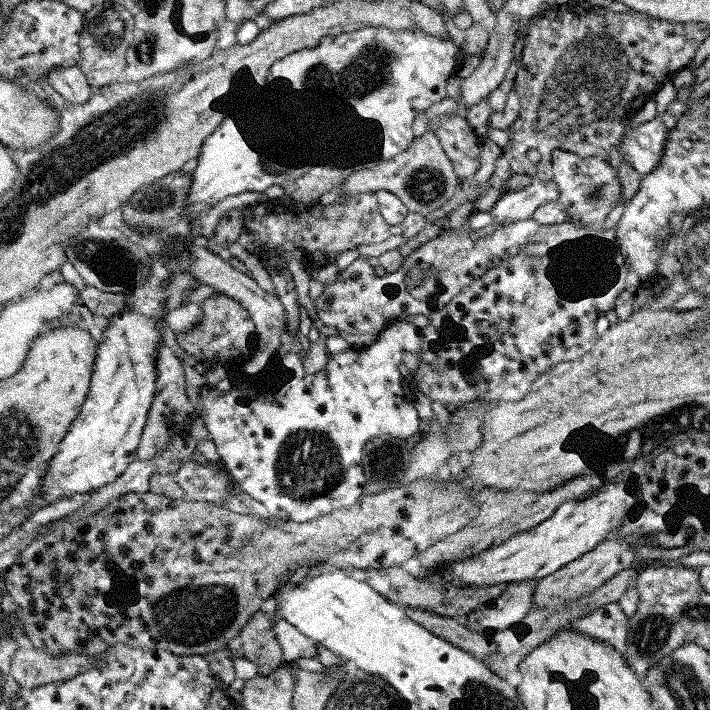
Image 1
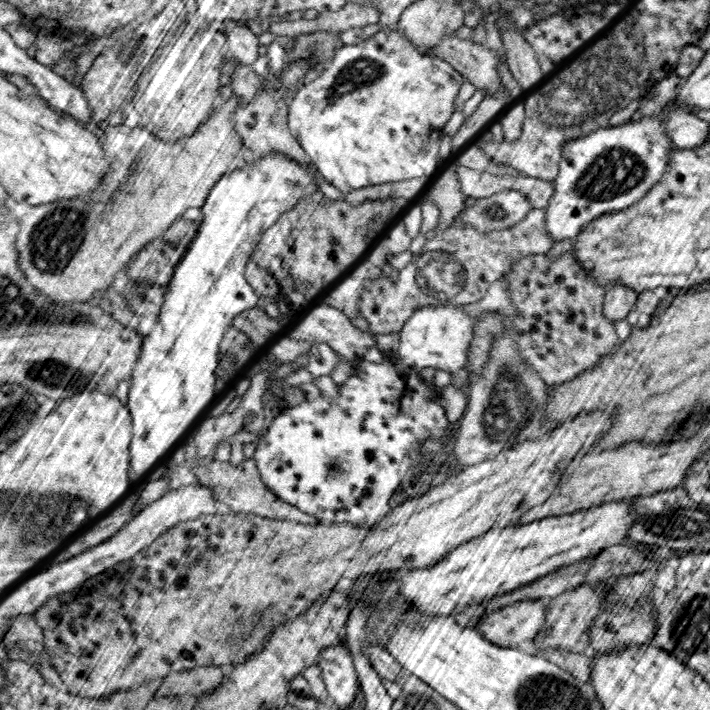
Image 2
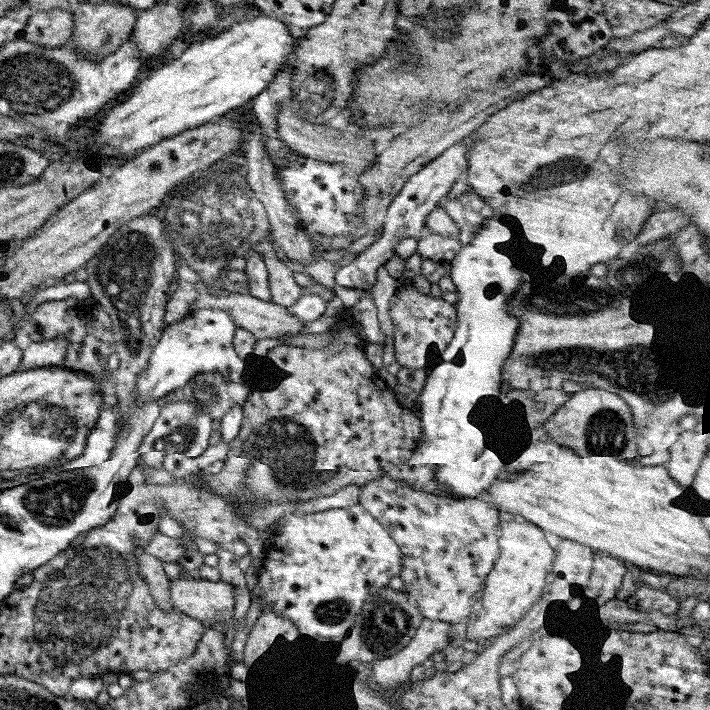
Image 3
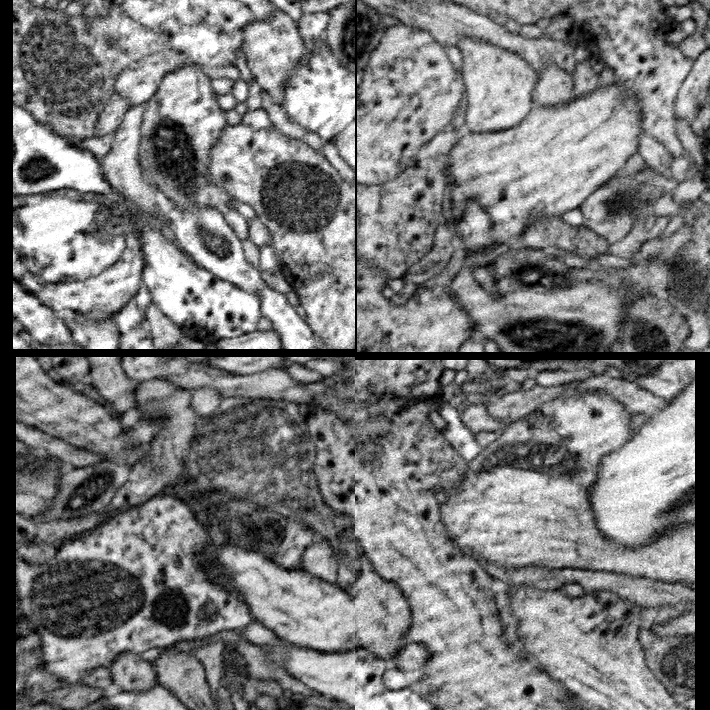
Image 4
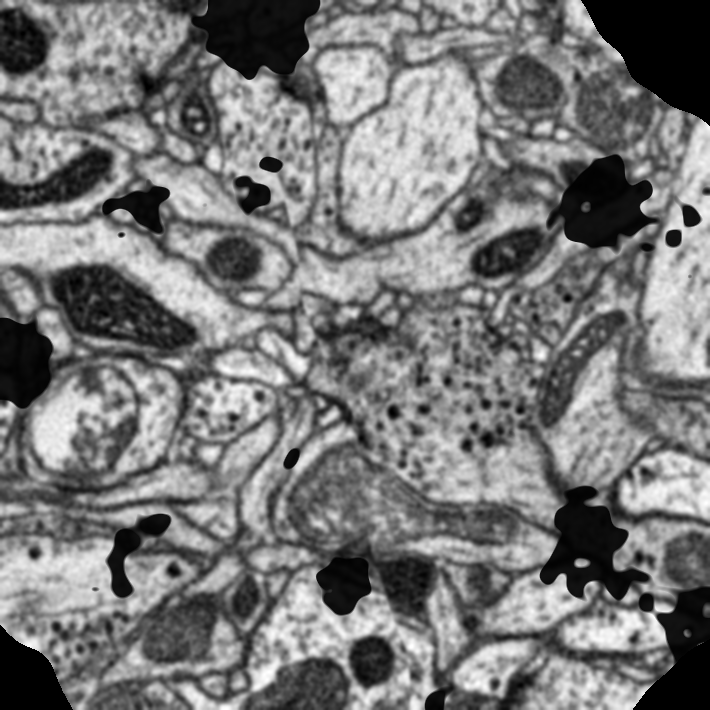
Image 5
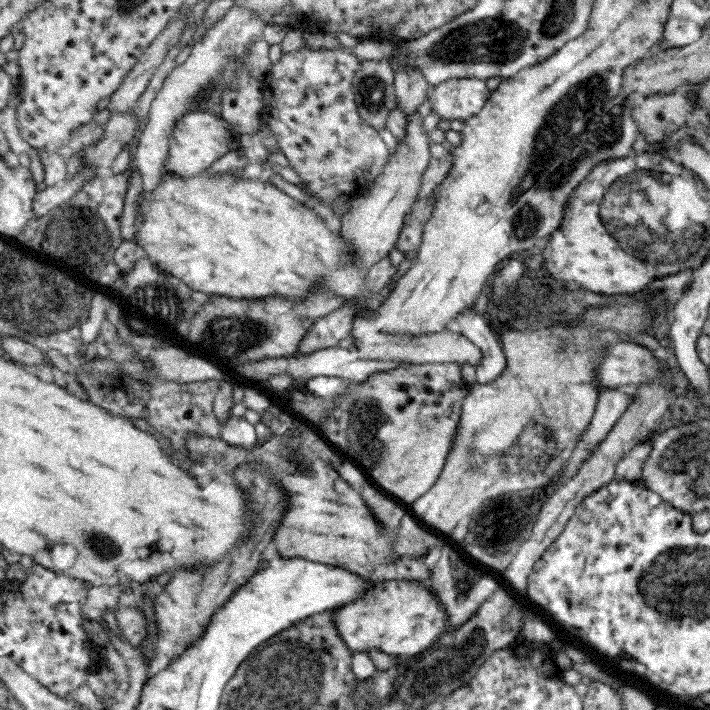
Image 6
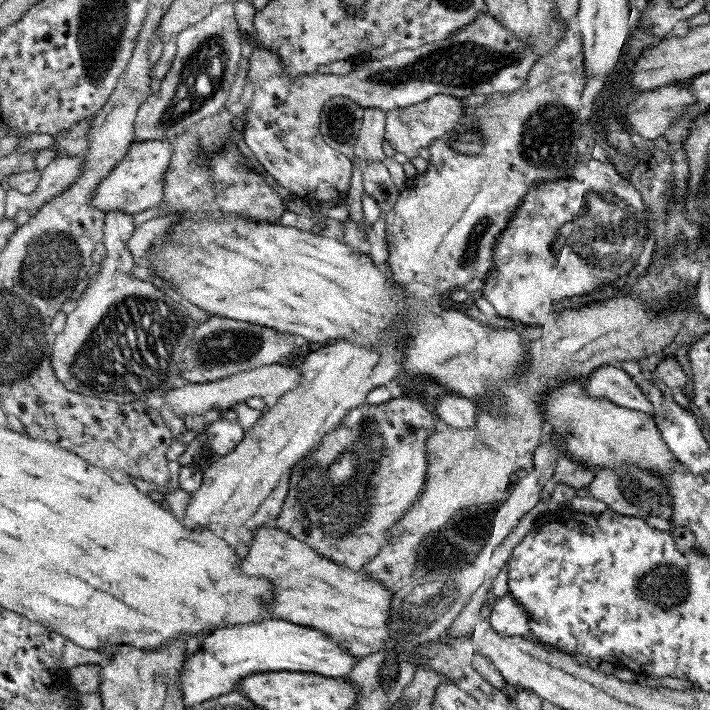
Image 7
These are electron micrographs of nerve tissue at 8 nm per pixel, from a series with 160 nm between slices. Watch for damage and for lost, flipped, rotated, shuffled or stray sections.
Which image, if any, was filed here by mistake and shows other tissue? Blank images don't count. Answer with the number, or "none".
none

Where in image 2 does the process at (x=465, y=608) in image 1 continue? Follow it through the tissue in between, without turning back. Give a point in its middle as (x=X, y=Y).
(x=611, y=563)

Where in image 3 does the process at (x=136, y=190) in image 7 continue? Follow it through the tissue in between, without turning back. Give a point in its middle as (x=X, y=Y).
(x=516, y=580)

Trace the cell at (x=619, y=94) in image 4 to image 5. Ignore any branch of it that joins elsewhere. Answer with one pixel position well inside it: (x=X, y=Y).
(x=407, y=162)

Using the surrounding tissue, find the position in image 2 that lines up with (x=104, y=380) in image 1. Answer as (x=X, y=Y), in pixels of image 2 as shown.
(x=147, y=416)

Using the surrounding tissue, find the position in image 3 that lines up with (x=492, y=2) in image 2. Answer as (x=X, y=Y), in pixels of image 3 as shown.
(x=208, y=683)

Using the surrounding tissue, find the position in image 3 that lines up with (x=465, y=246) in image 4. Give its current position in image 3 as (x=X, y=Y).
(x=446, y=399)

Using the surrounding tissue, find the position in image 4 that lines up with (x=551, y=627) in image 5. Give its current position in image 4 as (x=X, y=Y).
(x=341, y=662)

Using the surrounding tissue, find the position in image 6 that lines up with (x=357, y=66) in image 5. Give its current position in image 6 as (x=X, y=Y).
(x=190, y=116)

